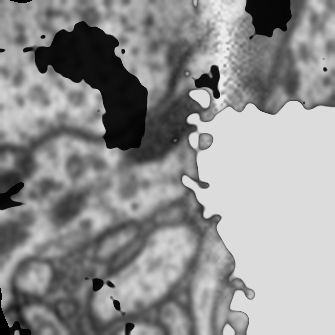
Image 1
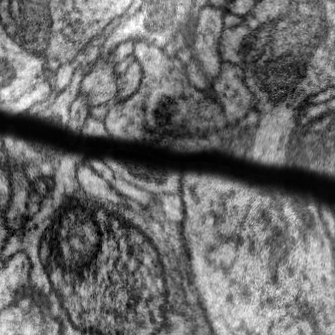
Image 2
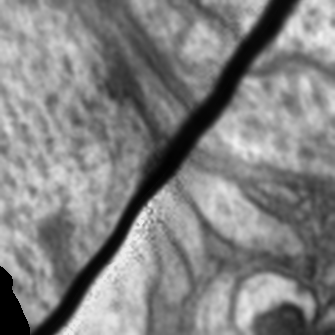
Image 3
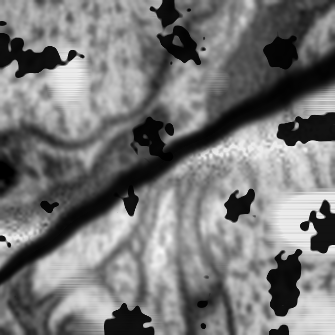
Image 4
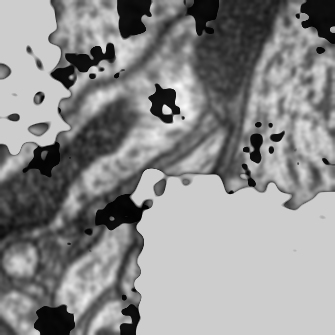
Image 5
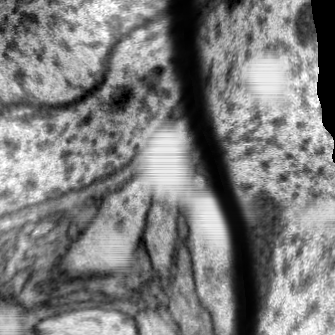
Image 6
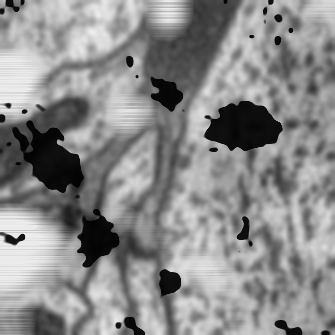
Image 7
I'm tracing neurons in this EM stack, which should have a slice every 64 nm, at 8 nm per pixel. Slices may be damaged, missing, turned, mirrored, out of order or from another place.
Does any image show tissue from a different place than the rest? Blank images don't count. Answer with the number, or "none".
2

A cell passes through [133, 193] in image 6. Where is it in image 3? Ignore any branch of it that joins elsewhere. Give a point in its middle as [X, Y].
[221, 202]

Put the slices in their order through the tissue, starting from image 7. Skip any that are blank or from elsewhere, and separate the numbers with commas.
7, 5, 4, 1, 3, 6

